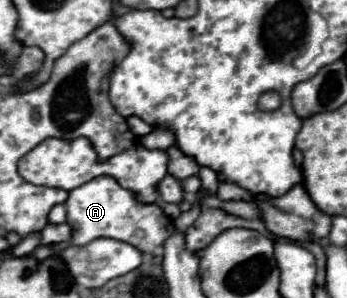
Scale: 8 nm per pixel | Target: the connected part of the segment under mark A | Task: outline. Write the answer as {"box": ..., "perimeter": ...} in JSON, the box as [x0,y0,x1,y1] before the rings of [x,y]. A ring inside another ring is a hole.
{"box":[67,177,175,253],"perimeter":[[[99,177],[83,187],[75,187],[69,191],[67,207],[67,223],[73,227],[73,245],[87,245],[99,237],[111,237],[133,247],[139,247],[143,253],[153,253],[163,245],[163,239],[175,231],[173,219],[169,219],[157,205],[143,205],[131,195],[131,191],[123,189],[111,177]]]}

